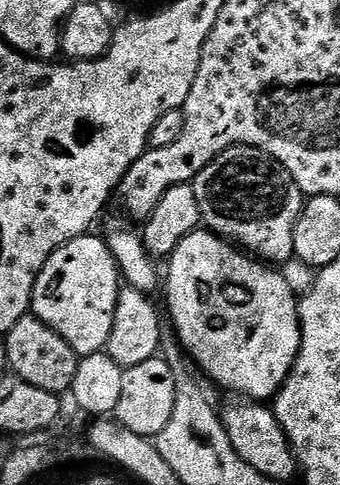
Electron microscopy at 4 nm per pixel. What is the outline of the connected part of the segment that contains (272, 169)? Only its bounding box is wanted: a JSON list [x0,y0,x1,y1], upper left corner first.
[194,153,306,263]

